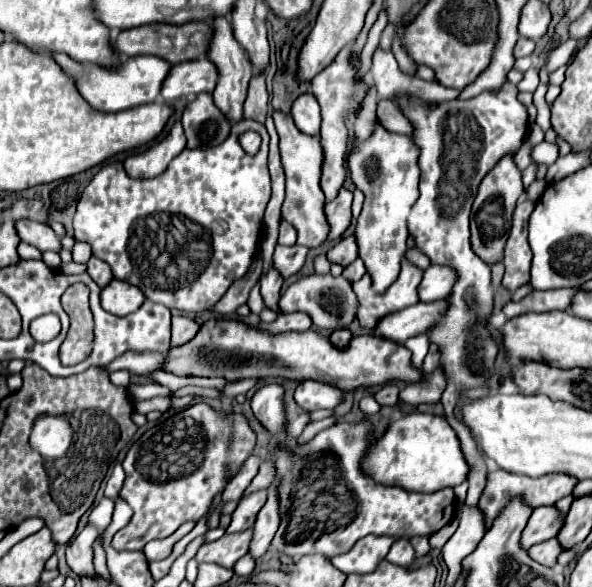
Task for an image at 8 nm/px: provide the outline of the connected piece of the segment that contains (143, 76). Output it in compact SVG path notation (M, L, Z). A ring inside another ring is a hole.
M53 54L53 58L59 62L59 66L77 80L77 88L81 96L97 110L101 112L121 112L133 106L151 104L161 92L161 86L165 78L169 76L169 62L161 62L161 58L153 56L135 56L125 60L117 70L103 70L101 66L91 64L79 64L67 54Z

